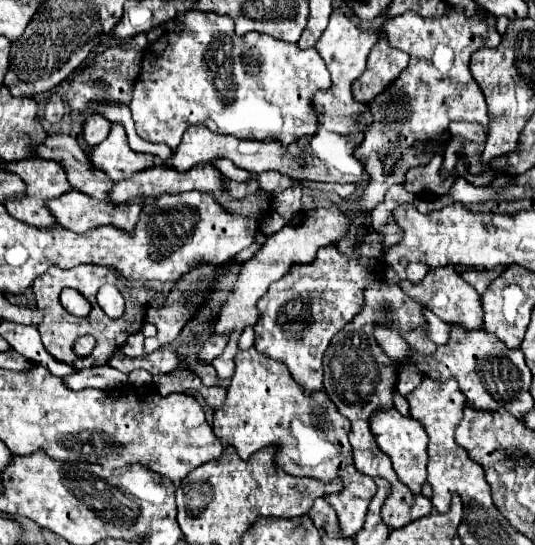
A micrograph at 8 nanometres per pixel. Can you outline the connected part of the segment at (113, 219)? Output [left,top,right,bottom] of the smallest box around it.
[49,189,141,233]

